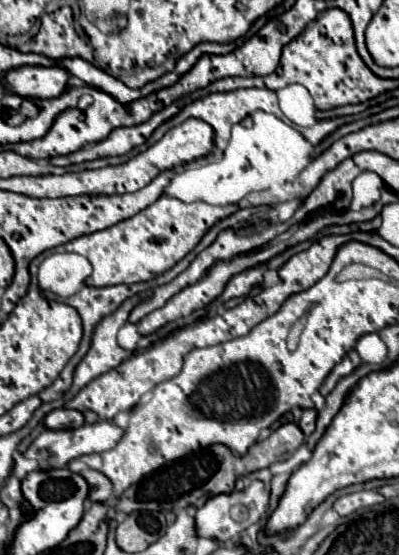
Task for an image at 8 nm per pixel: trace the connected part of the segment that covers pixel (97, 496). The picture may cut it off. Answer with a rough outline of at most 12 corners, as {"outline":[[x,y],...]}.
{"outline":[[83,469],[89,485],[89,499],[105,503],[113,489],[103,473]]}

